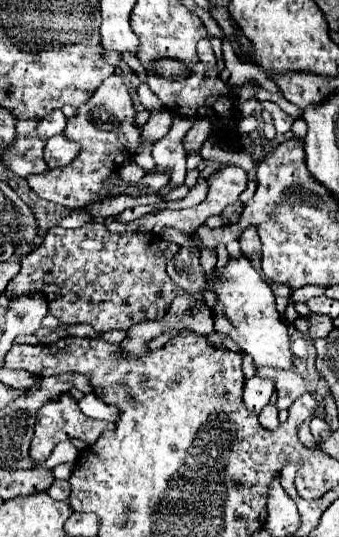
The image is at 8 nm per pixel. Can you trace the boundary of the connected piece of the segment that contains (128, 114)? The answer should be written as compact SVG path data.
M112 75L104 79L104 83L96 89L96 93L84 103L74 117L68 119L64 135L82 145L80 155L68 167L50 169L44 175L26 177L30 189L48 201L60 203L68 209L86 207L96 201L104 201L108 195L102 191L102 183L114 175L126 159L132 159L134 153L142 149L140 129L134 127L134 107L128 93L128 87L120 75Z

